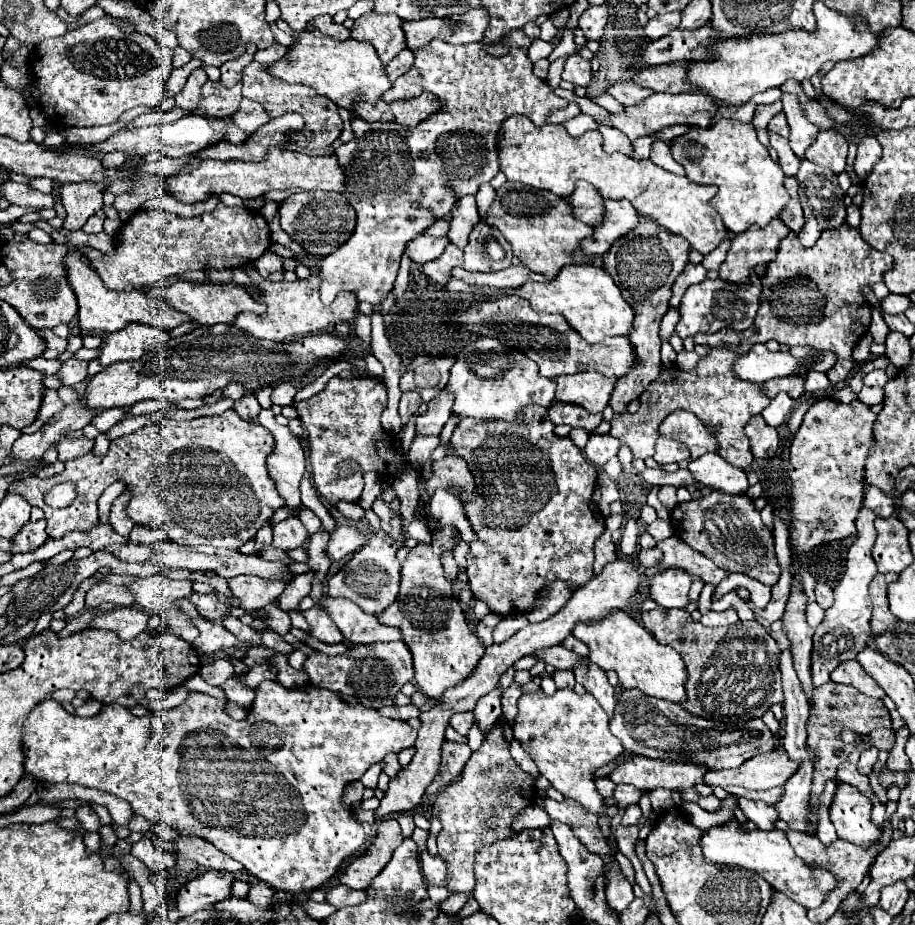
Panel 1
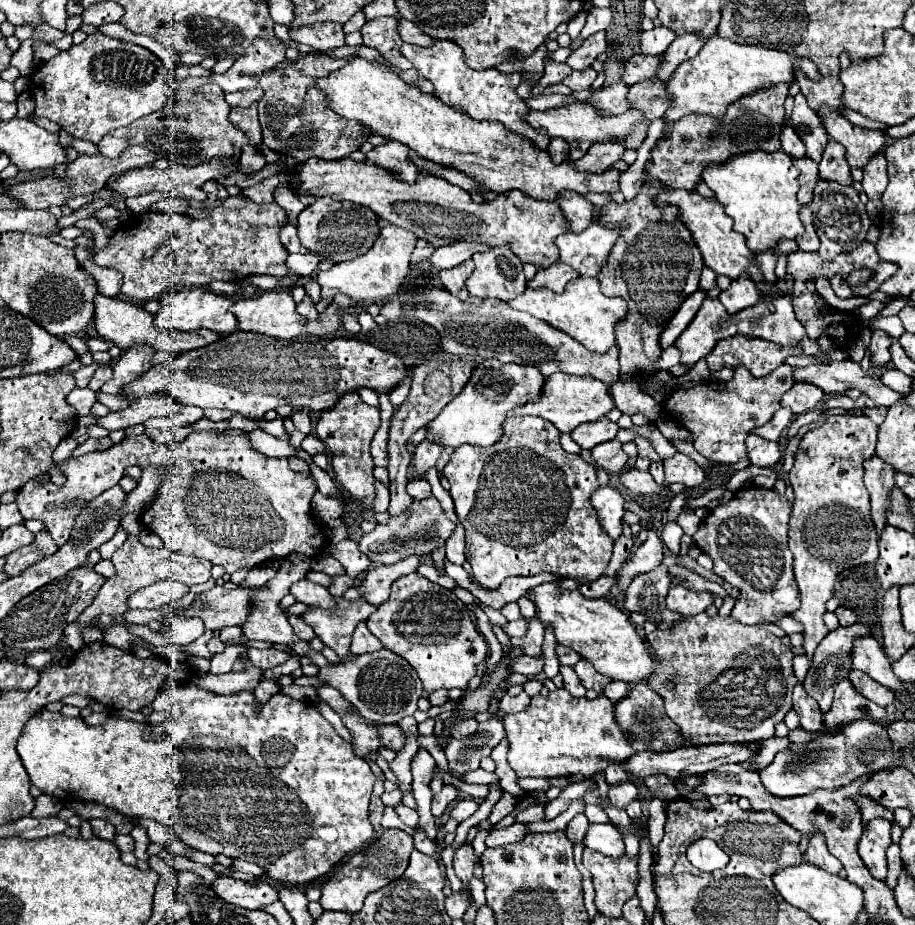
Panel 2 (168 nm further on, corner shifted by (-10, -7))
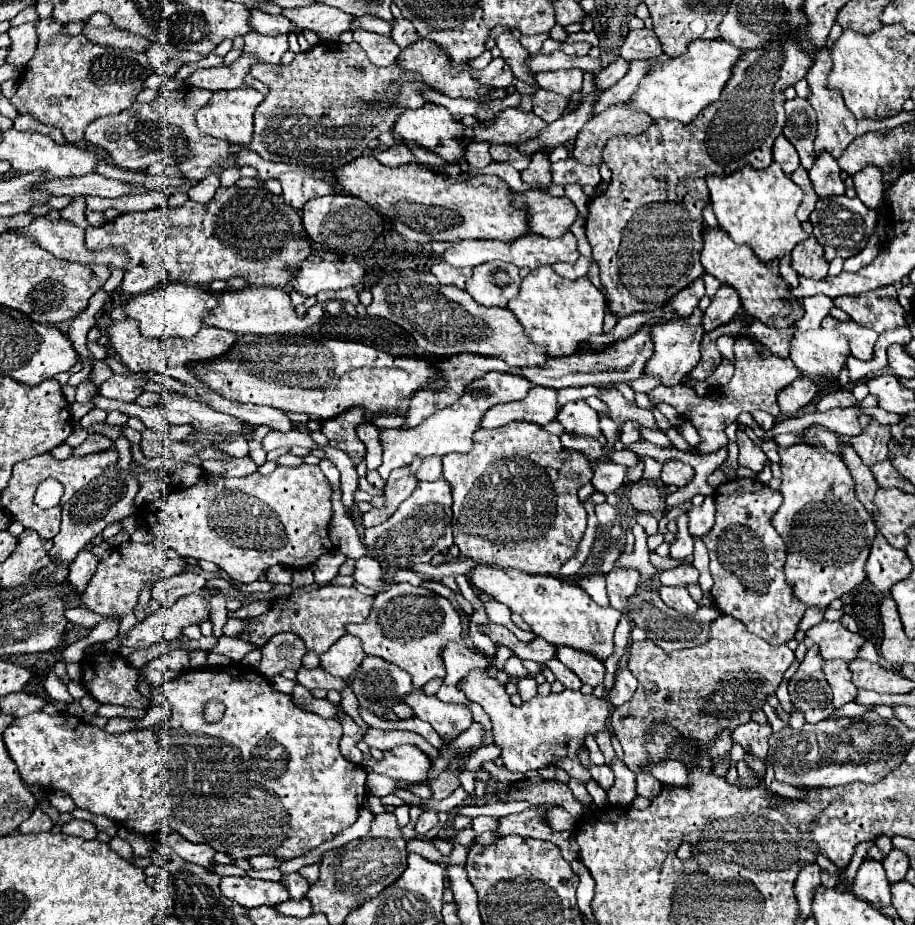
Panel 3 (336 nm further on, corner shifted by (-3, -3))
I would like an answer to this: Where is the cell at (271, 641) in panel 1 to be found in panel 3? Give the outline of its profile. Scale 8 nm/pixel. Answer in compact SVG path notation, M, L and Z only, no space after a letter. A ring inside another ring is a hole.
M301 666L297 670L297 682L303 684L307 690L311 690L311 688L325 688L325 690L333 688L333 690L341 690L343 686L347 686L345 680L327 674L319 666L317 668L305 668L305 666Z

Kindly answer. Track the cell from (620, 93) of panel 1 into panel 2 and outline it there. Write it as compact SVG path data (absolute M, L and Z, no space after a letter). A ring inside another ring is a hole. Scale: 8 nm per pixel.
M614 82L612 86L594 92L586 102L590 102L598 112L608 112L610 116L610 114L626 112L630 108L626 94L628 94L628 86L622 82Z

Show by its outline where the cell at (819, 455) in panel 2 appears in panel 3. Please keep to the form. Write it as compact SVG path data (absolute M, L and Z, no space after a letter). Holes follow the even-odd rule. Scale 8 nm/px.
M793 444L789 448L779 448L781 470L783 470L783 504L773 516L773 526L781 534L787 546L785 578L793 588L793 596L805 606L825 608L835 598L841 598L845 592L853 590L865 578L865 562L875 538L877 526L873 516L865 510L855 494L855 482L851 478L849 466L843 460L841 452L831 452L823 444Z

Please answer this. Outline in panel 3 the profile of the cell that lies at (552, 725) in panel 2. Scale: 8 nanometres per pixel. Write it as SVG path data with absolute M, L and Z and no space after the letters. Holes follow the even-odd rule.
M485 670L471 672L465 676L465 682L459 686L465 696L473 702L479 702L493 722L495 746L501 748L501 760L509 772L525 774L531 770L541 770L555 764L559 758L579 760L579 752L585 748L587 734L595 736L607 728L609 722L609 704L605 698L593 694L585 696L581 692L563 690L559 694L535 696L521 706L513 706L505 688L489 678Z

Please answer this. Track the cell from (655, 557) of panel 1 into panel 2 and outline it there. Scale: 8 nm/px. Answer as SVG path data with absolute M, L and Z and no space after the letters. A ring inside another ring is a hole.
M664 564L648 574L636 576L626 592L624 608L628 612L642 612L648 622L656 624L656 628L670 628L672 622L682 620L680 614L668 610L664 604L670 582L672 580Z

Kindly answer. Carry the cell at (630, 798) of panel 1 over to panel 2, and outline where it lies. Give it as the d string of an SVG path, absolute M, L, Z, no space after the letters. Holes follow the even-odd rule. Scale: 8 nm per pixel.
M626 780L624 784L614 784L614 786L608 786L608 798L614 806L618 808L626 808L632 800L636 800L638 796L638 788L634 782Z

